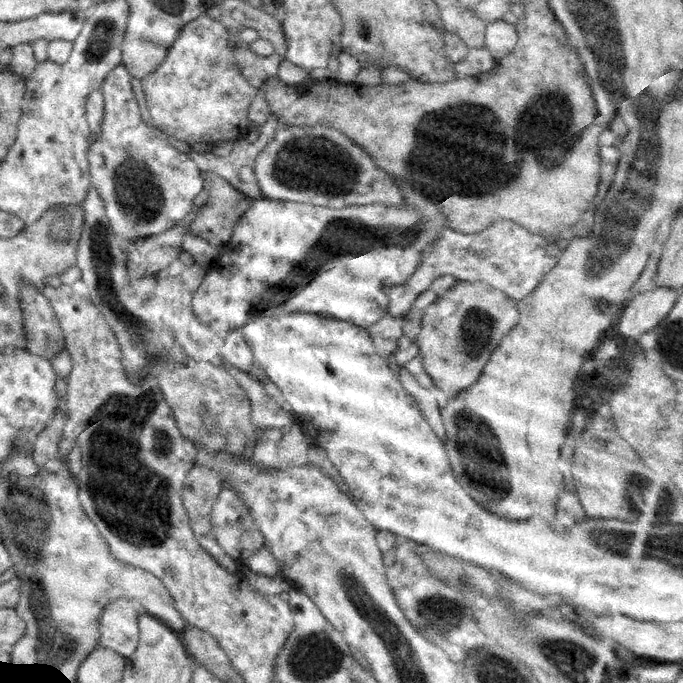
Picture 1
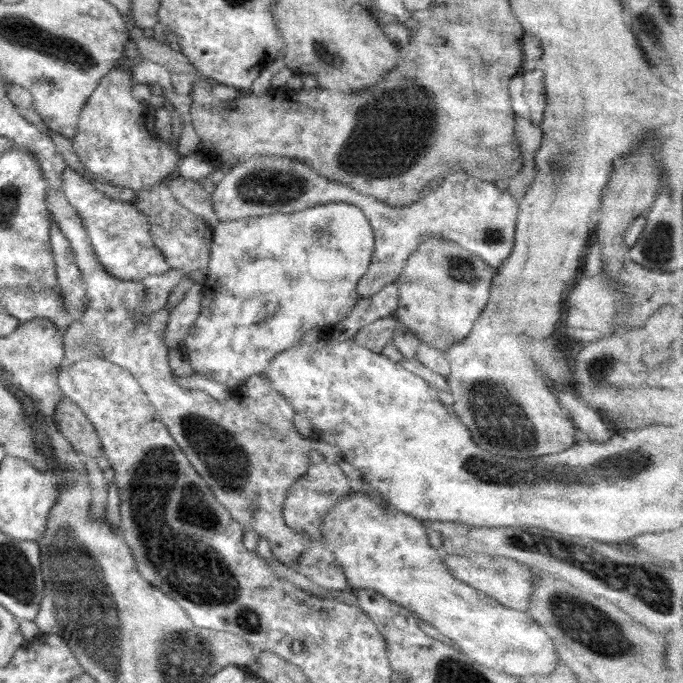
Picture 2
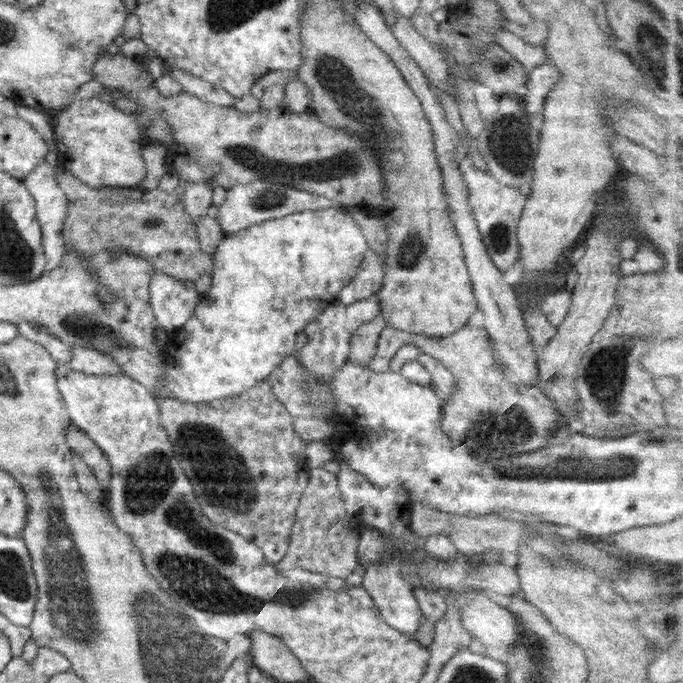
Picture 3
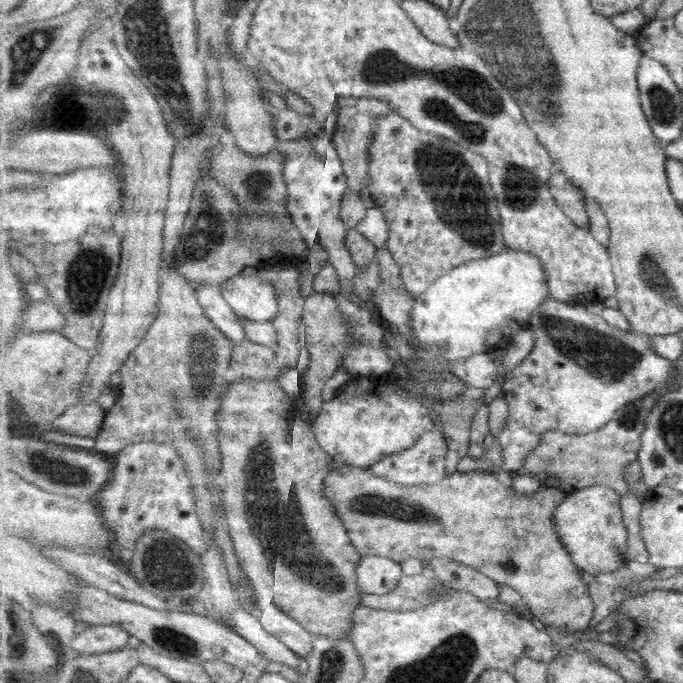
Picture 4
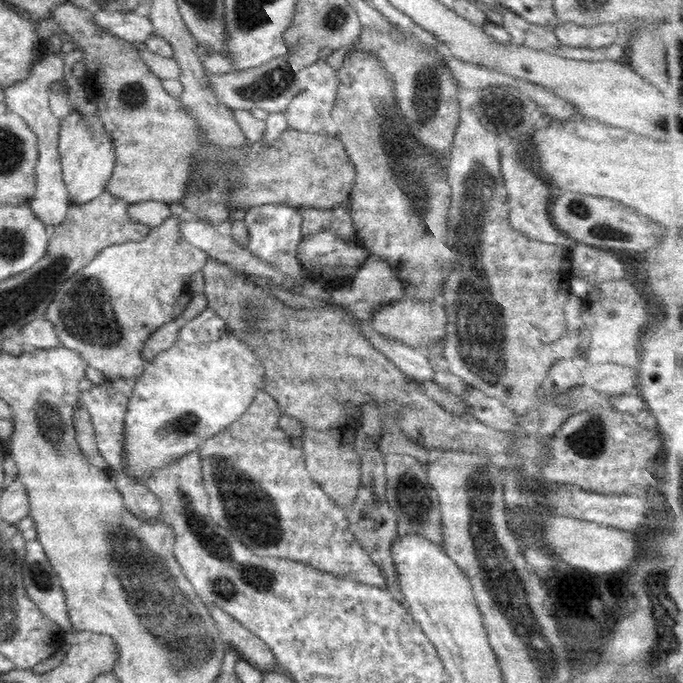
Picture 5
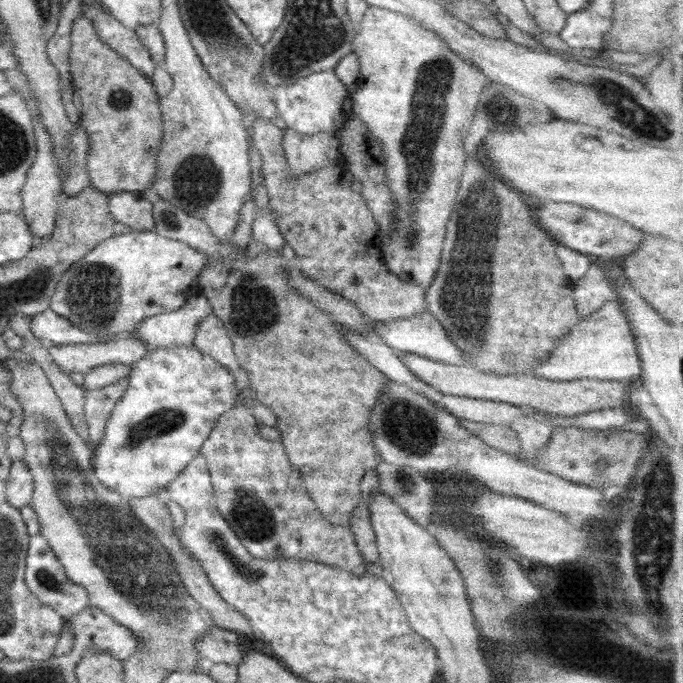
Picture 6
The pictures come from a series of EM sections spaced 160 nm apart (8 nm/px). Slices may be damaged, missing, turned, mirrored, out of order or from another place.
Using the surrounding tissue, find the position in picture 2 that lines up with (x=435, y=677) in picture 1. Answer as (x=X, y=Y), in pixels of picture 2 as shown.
(x=525, y=641)

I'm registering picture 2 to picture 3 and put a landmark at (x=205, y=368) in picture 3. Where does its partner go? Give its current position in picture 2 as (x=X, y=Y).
(x=212, y=363)

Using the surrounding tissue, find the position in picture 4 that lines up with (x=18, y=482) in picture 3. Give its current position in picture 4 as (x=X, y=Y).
(x=660, y=195)

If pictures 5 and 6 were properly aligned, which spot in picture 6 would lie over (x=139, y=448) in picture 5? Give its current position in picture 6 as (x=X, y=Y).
(x=133, y=440)

